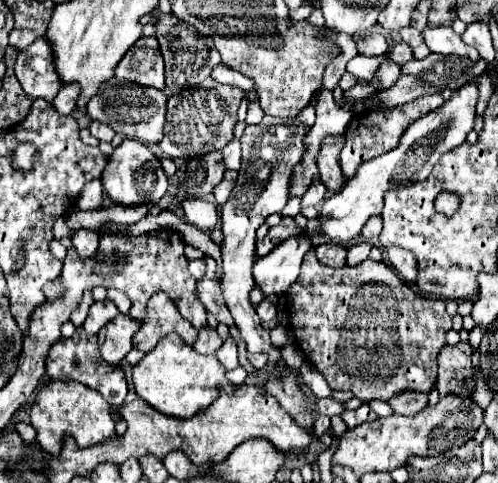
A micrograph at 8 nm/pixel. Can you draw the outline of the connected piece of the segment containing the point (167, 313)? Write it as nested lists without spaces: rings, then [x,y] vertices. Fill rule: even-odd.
[[[158,291],[152,295],[148,309],[146,309],[146,321],[140,327],[140,331],[134,335],[134,347],[142,353],[148,353],[156,347],[156,343],[166,337],[168,333],[178,333],[184,343],[194,345],[198,331],[180,315],[172,299]]]

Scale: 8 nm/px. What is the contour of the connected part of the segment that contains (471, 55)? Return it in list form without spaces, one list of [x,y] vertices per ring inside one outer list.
[[[434,27],[434,29],[426,29],[424,31],[424,39],[426,45],[430,47],[430,51],[440,53],[440,55],[456,55],[456,57],[466,57],[470,61],[480,61],[480,55],[474,47],[466,45],[460,35],[456,35],[452,31],[452,27]]]

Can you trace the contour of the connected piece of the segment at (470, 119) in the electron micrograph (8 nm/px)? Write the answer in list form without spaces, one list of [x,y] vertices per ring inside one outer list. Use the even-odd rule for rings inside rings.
[[[474,83],[464,85],[442,107],[438,107],[436,111],[430,111],[428,115],[414,121],[406,129],[406,133],[396,149],[392,149],[380,157],[374,157],[368,163],[362,163],[358,169],[358,175],[354,179],[350,179],[342,191],[330,195],[324,201],[322,209],[320,209],[318,233],[328,235],[330,239],[340,239],[340,241],[352,239],[362,231],[368,217],[380,215],[386,191],[406,187],[416,181],[424,181],[444,153],[452,151],[454,147],[458,147],[466,141],[466,135],[474,127],[476,101],[478,101],[478,87]]]

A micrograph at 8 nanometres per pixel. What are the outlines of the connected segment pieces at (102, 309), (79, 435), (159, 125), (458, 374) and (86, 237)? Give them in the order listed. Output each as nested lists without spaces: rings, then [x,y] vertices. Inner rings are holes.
[[[104,299],[104,301],[94,301],[90,305],[90,311],[88,311],[88,317],[84,321],[84,329],[88,333],[98,333],[108,321],[112,321],[116,315],[118,315],[118,307],[110,301],[110,299]]]
[[[50,381],[46,387],[42,387],[30,409],[30,423],[36,429],[36,443],[50,455],[60,455],[64,437],[74,437],[78,447],[90,447],[114,435],[110,405],[98,391],[76,381]]]
[[[136,83],[120,85],[120,87],[108,87],[102,85],[100,93],[90,99],[88,103],[88,115],[94,121],[110,125],[116,133],[124,133],[128,139],[140,141],[144,145],[160,143],[164,135],[164,121],[166,121],[166,103],[168,97],[164,91],[142,87]]]
[[[460,341],[458,345],[446,345],[438,355],[438,393],[464,395],[464,399],[470,399],[474,391],[472,369],[472,347],[468,343]]]
[[[78,229],[74,231],[74,237],[72,237],[72,245],[74,249],[78,251],[80,257],[88,257],[88,255],[94,255],[96,249],[98,249],[98,233],[96,231],[90,231],[90,229]]]

